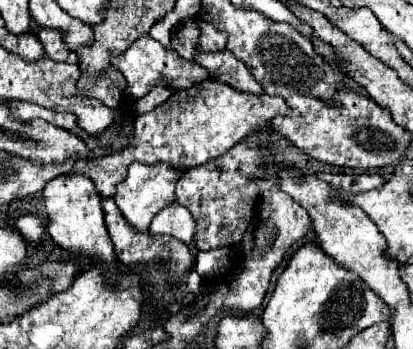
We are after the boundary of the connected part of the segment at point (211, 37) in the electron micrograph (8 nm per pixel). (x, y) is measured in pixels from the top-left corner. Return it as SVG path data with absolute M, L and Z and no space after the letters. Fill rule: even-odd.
M199 21L199 27L201 27L201 39L197 45L199 51L223 51L225 49L227 33L217 31L211 23L205 23L205 21Z

